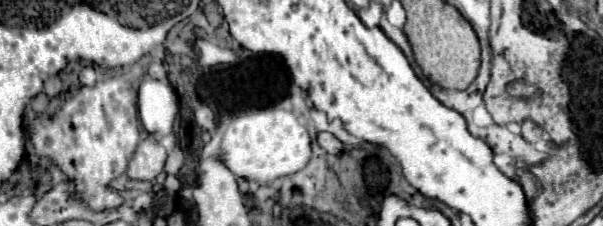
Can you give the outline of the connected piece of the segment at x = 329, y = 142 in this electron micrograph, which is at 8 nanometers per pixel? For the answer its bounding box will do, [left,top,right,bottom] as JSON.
[318,132,342,154]

